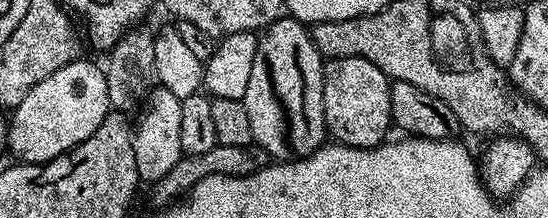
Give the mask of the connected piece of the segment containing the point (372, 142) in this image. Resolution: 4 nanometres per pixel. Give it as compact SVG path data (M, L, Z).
M334 58L325 61L322 80L322 103L326 128L339 145L370 150L389 137L394 123L390 112L392 82L370 60Z

